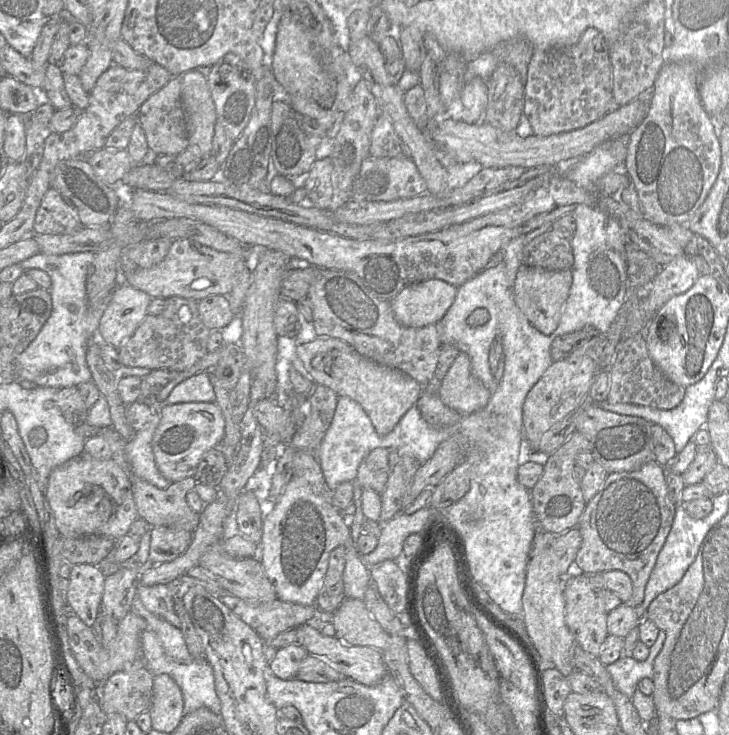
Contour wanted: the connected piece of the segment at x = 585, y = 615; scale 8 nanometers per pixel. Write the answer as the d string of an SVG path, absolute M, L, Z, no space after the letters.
M566 572L566 576L564 578L564 597L565 597L565 620L566 620L566 624L569 628L569 630L573 634L576 642L582 647L583 650L598 657L600 654L601 646L602 646L604 640L606 639L606 637L609 635L608 631L607 631L607 614L608 613L604 610L602 603L600 602L600 600L597 597L596 591L591 587L589 580L588 580L588 575L582 574L582 575L575 576L575 577L567 577L567 572Z

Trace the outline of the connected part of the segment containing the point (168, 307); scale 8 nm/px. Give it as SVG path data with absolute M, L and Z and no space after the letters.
M172 296L165 299L165 308L160 314L147 315L133 335L117 348L119 359L128 367L183 371L208 352L206 343L210 331L200 318L196 300Z

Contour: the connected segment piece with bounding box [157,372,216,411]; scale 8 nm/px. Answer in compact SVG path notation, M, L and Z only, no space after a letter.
M207 372L197 373L178 385L176 385L166 398L166 400L157 408L188 402L215 402L216 396Z

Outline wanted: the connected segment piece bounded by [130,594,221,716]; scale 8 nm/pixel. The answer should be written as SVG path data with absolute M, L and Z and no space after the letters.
M137 594L130 611L146 621L146 627L140 636L143 666L153 677L167 674L173 678L183 694L183 716L201 707L209 708L220 715L221 703L215 690L213 669L206 659L195 659L190 655L181 629L148 611Z

